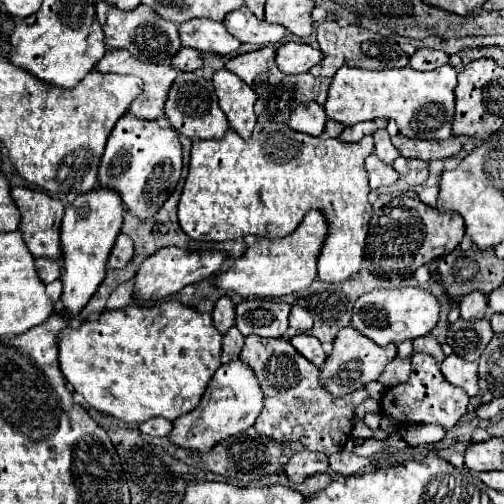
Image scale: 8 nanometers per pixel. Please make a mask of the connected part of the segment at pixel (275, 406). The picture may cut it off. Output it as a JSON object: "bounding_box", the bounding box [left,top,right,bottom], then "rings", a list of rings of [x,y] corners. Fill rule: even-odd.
{"bounding_box":[240,334,368,456],"rings":[[[252,334],[244,340],[240,360],[252,368],[264,394],[264,408],[254,424],[258,434],[274,442],[298,442],[304,448],[326,456],[344,448],[354,426],[354,410],[368,398],[364,388],[354,390],[344,398],[334,398],[318,384],[318,368],[298,354],[296,348],[284,338],[272,340]]]}

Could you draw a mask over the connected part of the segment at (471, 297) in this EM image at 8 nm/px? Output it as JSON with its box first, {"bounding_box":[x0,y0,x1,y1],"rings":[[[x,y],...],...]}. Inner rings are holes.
{"bounding_box":[460,292,488,320],"rings":[[[470,292],[466,294],[460,304],[460,316],[464,320],[476,320],[476,318],[486,318],[488,314],[488,298],[482,294],[482,292]]]}

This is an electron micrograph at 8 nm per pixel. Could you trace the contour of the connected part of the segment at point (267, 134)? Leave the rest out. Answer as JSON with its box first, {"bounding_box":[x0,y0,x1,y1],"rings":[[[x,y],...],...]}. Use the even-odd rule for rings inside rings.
{"bounding_box":[178,122,372,282],"rings":[[[258,122],[250,140],[242,140],[234,130],[228,130],[220,140],[196,140],[192,144],[188,178],[178,206],[180,226],[190,238],[202,242],[236,240],[248,234],[262,238],[282,238],[298,228],[308,210],[320,210],[328,220],[328,234],[318,256],[318,280],[344,282],[356,274],[364,262],[364,240],[368,222],[372,218],[372,206],[368,202],[370,186],[364,170],[364,160],[372,154],[372,150],[372,136],[364,136],[356,144],[346,144],[338,138],[316,138],[300,134],[288,128],[288,124],[278,122]]]}

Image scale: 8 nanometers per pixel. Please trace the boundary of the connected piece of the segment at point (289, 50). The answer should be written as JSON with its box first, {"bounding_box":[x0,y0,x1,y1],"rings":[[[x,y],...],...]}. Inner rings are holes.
{"bounding_box":[276,42,324,74],"rings":[[[288,42],[276,50],[276,64],[284,74],[302,74],[320,64],[324,54],[308,44]]]}

